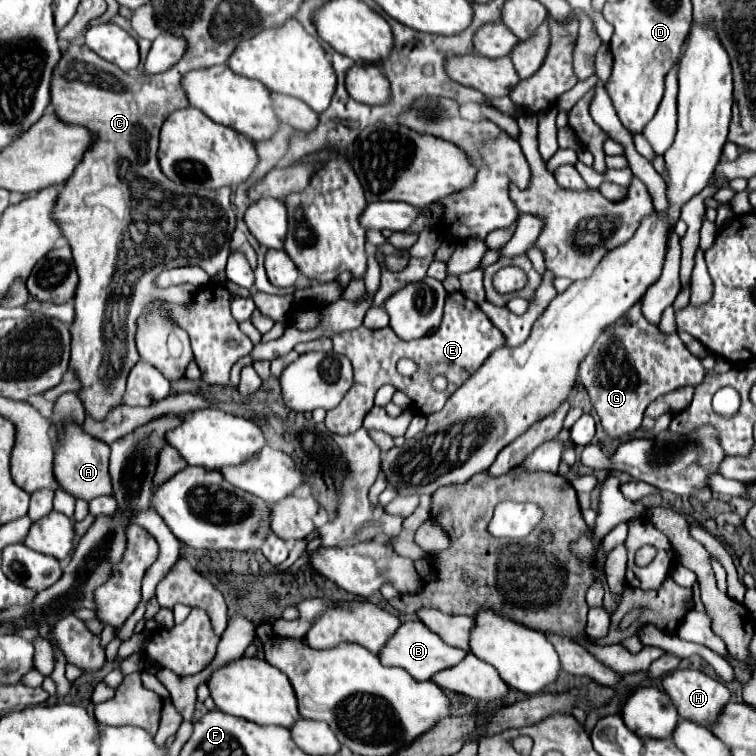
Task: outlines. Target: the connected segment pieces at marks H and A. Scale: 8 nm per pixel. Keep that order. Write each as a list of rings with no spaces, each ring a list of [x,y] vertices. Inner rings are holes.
[[[679,668],[667,674],[661,684],[675,704],[679,718],[693,720],[703,726],[711,726],[729,700],[729,690],[725,684],[691,668]]]
[[[67,422],[63,426],[59,440],[53,444],[53,452],[55,452],[53,472],[55,472],[55,478],[59,480],[59,486],[63,490],[67,490],[75,498],[83,498],[87,502],[97,496],[113,496],[111,476],[109,476],[109,446],[107,444],[85,434],[81,426]]]

